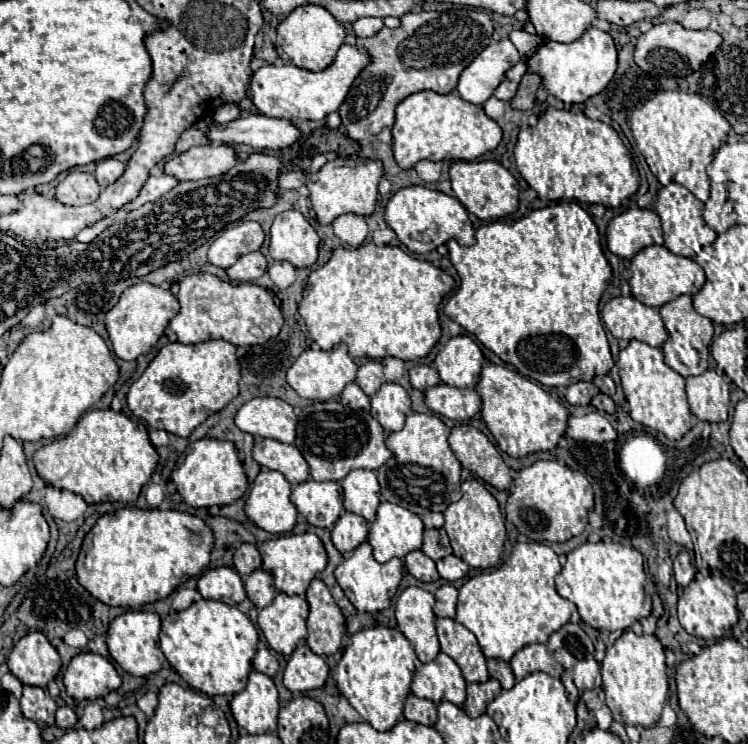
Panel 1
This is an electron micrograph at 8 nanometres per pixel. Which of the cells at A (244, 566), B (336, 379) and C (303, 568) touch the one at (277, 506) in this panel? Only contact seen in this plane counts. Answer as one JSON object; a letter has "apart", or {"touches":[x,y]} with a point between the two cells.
{"A":"apart","B":"apart","C":{"touches":[283,533]}}

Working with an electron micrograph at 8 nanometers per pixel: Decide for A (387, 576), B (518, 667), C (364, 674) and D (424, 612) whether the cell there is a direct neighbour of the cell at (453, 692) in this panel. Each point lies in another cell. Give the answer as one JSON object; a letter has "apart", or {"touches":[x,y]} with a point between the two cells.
{"A":"apart","B":"apart","C":{"touches":[412,677]},"D":{"touches":[430,661]}}

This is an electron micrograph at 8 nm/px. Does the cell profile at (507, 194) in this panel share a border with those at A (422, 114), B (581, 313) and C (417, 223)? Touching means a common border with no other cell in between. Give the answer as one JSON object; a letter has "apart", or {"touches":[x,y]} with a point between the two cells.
{"A":{"touches":[464,160]},"B":{"touches":[497,219]},"C":{"touches":[462,204]}}

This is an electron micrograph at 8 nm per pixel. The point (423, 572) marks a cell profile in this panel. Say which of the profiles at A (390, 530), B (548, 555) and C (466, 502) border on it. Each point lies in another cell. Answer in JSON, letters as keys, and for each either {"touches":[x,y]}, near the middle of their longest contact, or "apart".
{"A":{"touches":[410,552]},"B":"apart","C":"apart"}

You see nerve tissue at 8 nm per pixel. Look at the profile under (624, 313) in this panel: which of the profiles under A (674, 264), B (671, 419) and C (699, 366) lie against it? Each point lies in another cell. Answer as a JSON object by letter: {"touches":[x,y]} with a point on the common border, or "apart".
{"A":{"touches":[644,304]},"B":{"touches":[643,342]},"C":{"touches":[664,327]}}

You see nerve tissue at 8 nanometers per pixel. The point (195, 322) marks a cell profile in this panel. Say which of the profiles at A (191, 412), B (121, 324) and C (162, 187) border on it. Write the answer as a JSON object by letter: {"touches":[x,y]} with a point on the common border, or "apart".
{"A":{"touches":[204,341]},"B":{"touches":[175,314]},"C":"apart"}

